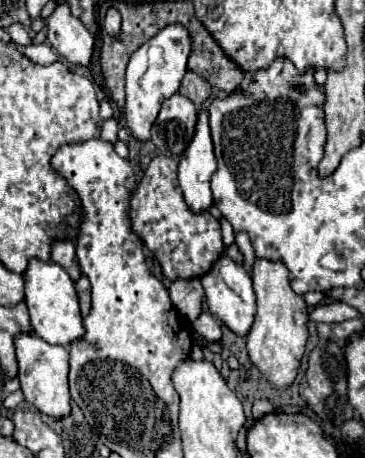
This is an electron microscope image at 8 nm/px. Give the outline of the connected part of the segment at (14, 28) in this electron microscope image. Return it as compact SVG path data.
M11 24L11 26L7 28L7 32L9 32L9 36L11 36L17 44L23 44L23 46L31 44L29 34L27 34L27 28L25 28L23 24Z

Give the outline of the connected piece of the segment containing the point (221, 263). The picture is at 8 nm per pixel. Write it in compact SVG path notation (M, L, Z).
M221 256L213 264L213 268L201 278L201 282L205 288L205 300L209 312L215 314L237 336L247 336L255 318L255 292L253 292L251 276L245 272L245 268L233 262L229 256Z

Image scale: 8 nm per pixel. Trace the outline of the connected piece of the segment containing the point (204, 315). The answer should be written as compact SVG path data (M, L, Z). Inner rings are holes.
M201 312L197 316L197 320L193 322L193 328L195 328L195 332L199 336L203 336L209 342L221 338L221 326L219 326L219 322L209 312Z

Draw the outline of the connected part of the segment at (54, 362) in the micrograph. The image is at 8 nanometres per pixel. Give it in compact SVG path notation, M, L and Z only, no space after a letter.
M19 334L15 338L15 348L17 348L17 362L19 362L19 382L25 400L53 420L69 416L71 412L71 396L67 384L69 350L65 346L47 344L35 334Z

